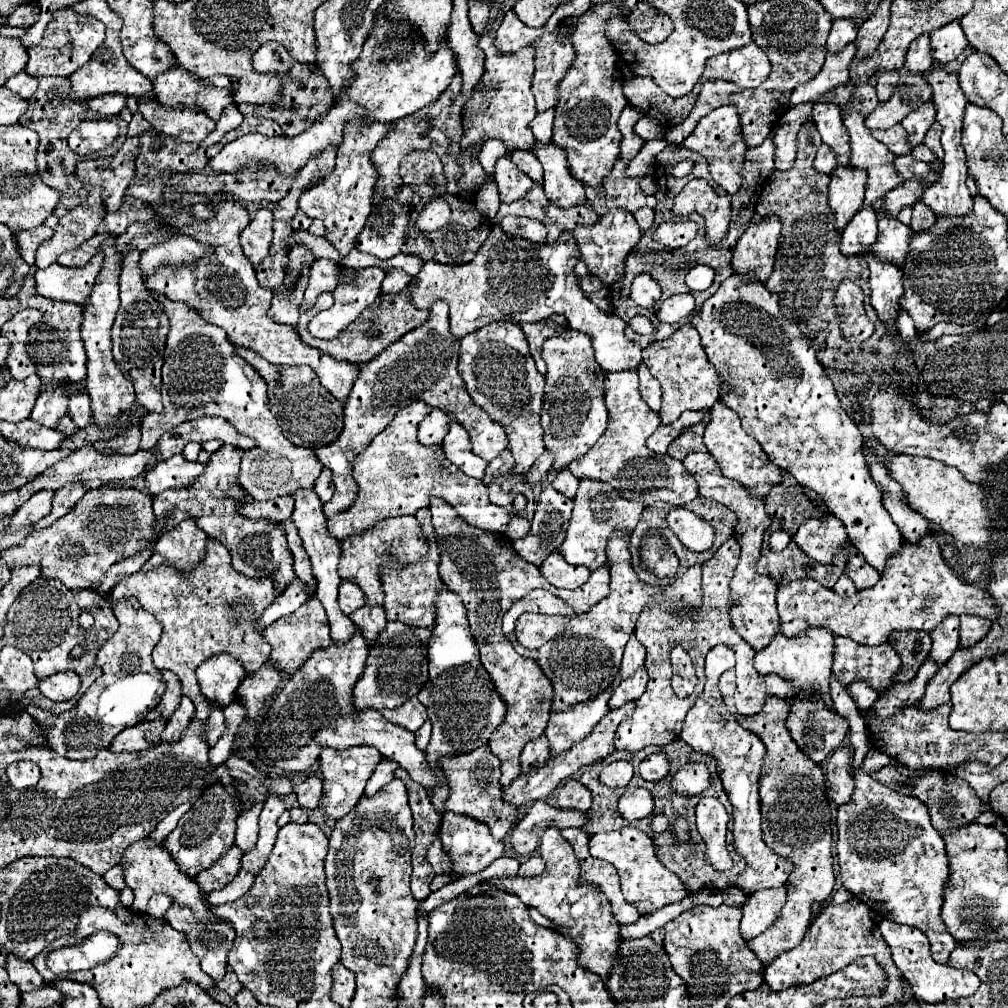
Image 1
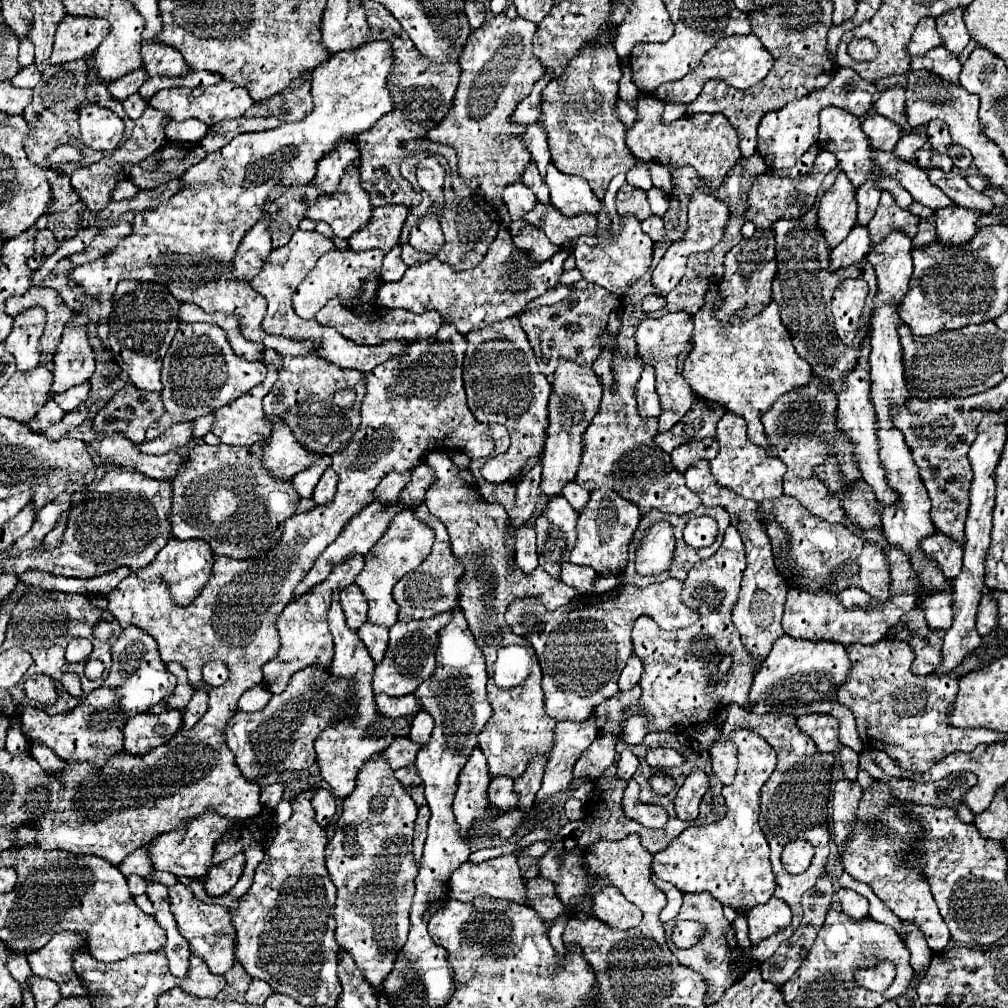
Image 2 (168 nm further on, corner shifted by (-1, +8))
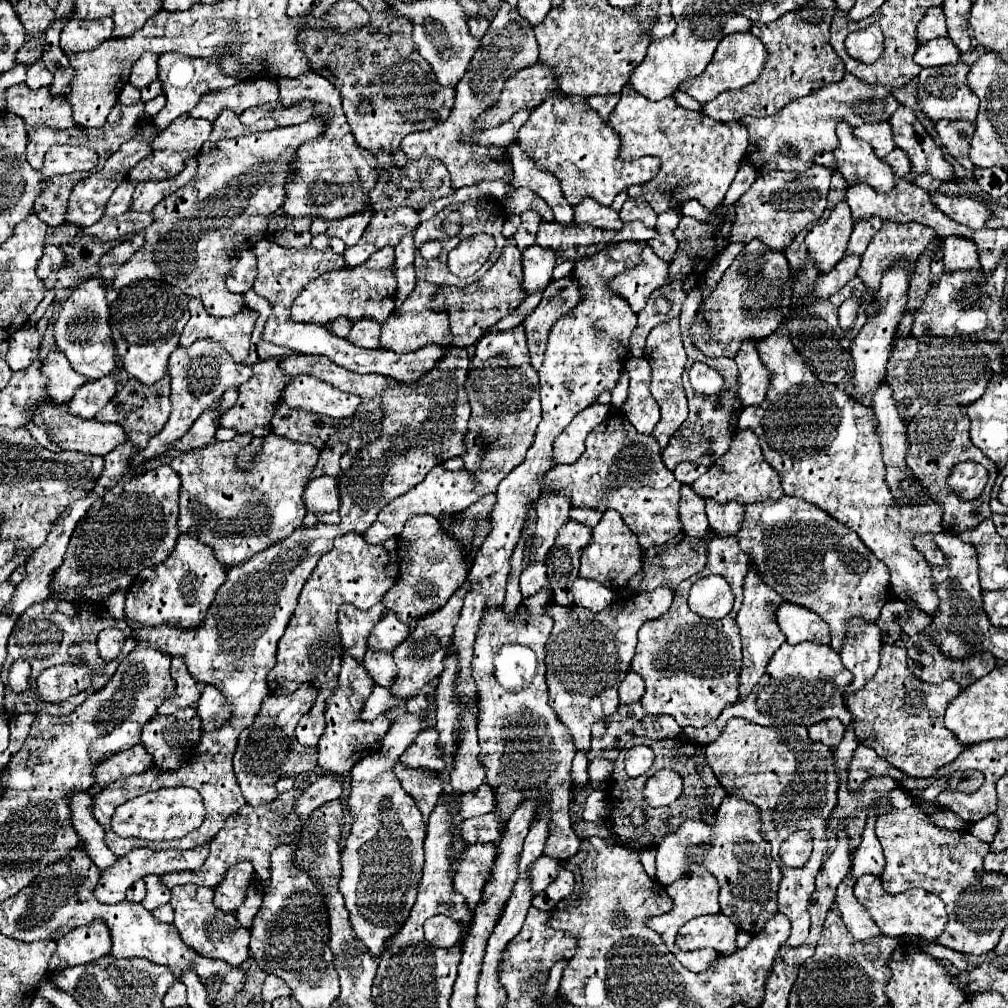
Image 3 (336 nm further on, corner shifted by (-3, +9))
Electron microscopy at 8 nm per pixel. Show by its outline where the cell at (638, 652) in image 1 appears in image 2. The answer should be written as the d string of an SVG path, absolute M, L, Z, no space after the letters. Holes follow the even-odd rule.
M631 654L631 658L627 660L627 666L623 668L621 672L621 678L619 678L619 688L621 690L631 690L633 686L639 684L639 678L641 678L641 672L643 672L643 666L641 666L641 660Z

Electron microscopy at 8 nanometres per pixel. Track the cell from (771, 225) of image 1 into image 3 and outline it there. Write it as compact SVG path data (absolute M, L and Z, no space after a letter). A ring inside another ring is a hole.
M753 239L735 257L723 273L711 297L707 297L691 325L693 343L707 357L735 357L739 343L745 339L763 339L771 335L787 315L791 299L791 275L781 251L767 251L759 239Z

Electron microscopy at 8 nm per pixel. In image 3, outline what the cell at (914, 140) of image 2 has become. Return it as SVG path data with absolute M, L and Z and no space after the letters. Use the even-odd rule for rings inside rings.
M897 147L897 149L893 149L893 151L891 151L883 161L891 165L891 169L893 169L895 177L905 177L905 175L909 175L909 173L911 173L911 161L907 159L905 151L903 151L903 149L899 149L899 147Z

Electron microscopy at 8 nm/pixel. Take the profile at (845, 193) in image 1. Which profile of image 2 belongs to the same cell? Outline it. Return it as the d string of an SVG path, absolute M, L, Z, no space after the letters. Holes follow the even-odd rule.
M841 172L835 184L823 194L817 212L817 226L821 228L829 248L839 246L847 238L853 230L855 214L855 188L849 184L845 172Z

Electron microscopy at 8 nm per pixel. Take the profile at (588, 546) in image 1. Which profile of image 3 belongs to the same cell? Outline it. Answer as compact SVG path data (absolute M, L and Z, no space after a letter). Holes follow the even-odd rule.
M607 509L603 513L601 521L593 527L589 545L583 549L579 575L587 577L587 579L595 579L601 585L617 591L617 589L625 587L629 577L641 569L641 555L643 553L641 553L641 547L635 539L635 533L627 527L627 523L623 523L623 517L617 511Z

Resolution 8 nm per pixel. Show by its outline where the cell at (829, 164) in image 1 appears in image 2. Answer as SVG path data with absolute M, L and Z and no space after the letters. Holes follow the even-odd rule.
M819 152L813 170L805 176L798 178L775 178L771 172L763 172L755 178L749 196L747 196L747 210L743 214L743 218L747 222L753 222L757 230L771 230L773 224L781 218L785 220L793 220L793 218L801 218L803 214L807 214L811 210L811 206L815 204L815 196L817 196L817 188L821 186L823 178L837 166L837 160L833 154L829 152Z

